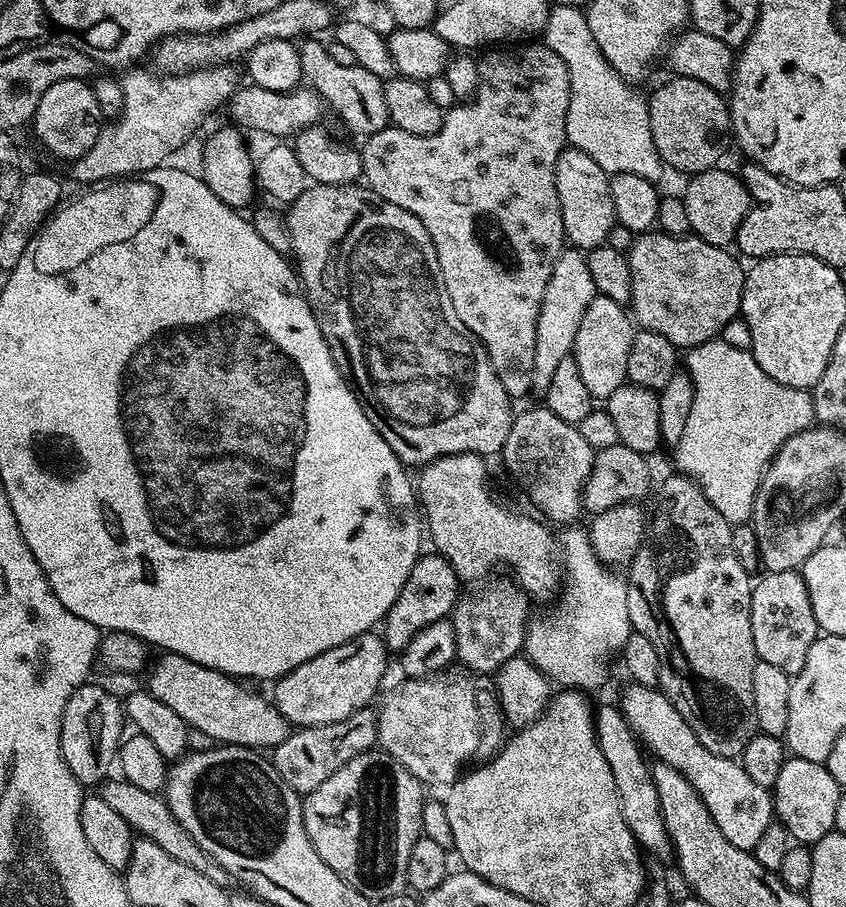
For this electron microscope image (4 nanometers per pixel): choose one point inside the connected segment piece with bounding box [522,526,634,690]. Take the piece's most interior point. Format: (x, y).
(572, 647)

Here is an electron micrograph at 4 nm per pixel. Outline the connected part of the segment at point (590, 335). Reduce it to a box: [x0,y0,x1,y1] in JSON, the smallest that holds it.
[571,294,634,401]

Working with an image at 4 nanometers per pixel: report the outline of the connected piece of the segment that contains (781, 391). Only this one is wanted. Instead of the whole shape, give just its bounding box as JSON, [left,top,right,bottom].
[674,338,813,526]

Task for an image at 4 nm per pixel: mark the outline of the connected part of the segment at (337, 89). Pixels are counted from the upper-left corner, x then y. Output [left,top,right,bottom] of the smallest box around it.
[298,38,389,138]

